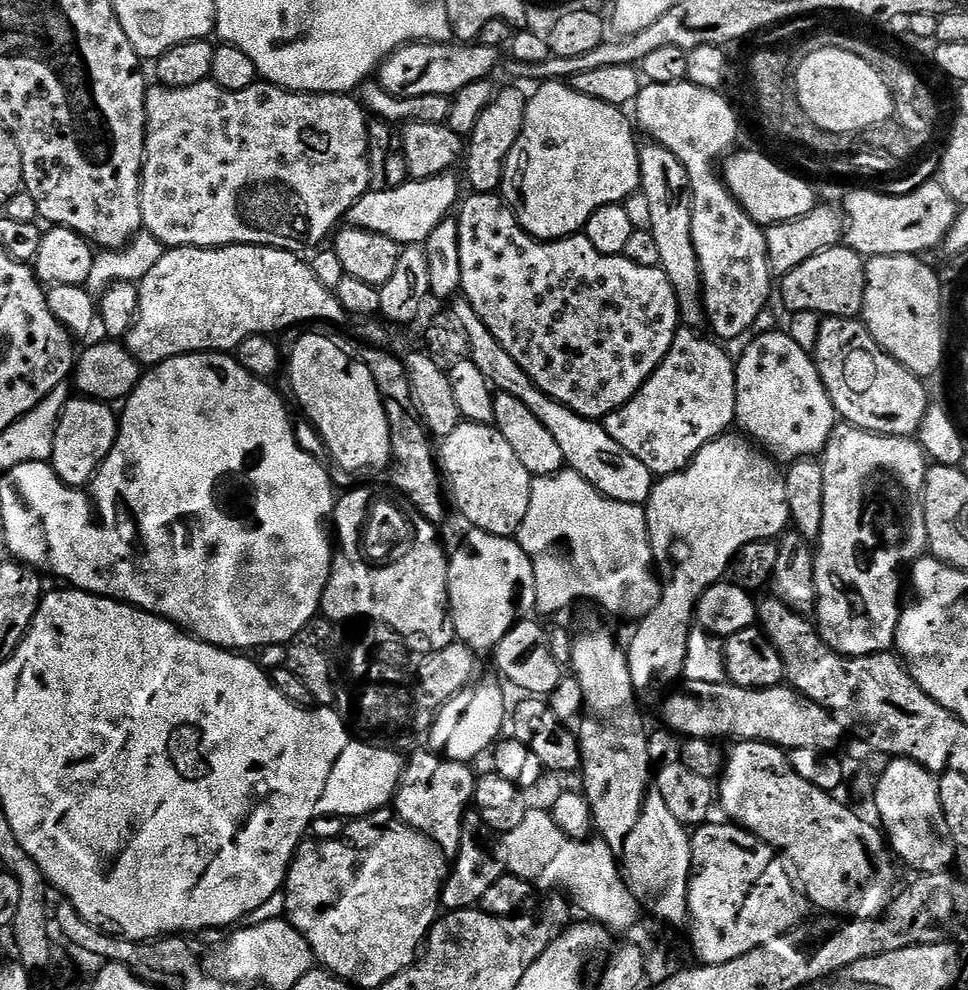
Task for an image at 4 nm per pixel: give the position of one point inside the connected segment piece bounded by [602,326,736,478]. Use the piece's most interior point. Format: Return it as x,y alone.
690,399

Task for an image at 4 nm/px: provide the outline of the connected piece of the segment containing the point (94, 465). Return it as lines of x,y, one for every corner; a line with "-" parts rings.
87,398
69,399
62,410
54,434
54,450
50,467
56,472
56,480
67,488
83,489
96,479
96,473
104,467
104,459
112,453
120,434
118,412
111,403

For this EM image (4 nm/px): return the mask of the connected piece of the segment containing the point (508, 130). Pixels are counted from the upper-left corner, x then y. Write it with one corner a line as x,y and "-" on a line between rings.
502,87
495,93
493,100
477,125
466,140
466,165
468,164
468,184
476,194
492,194
504,183
504,167
508,161
510,150
514,150
514,142
518,142
518,134
522,134
524,115
528,109
525,93
516,88

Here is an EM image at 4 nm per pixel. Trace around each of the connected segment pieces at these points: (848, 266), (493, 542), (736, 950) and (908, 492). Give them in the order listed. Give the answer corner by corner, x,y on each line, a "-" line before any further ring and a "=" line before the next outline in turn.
847,246
822,250
822,254
814,254
814,258
802,262
798,270
790,270
790,274
782,277
778,296
784,299
785,306
792,312
817,312
820,318
859,317
864,311
865,263
865,257
=
469,531
468,541
461,546
455,553
451,553
448,561
448,607
450,609
450,624
456,627
459,643
468,645
473,652
483,654
483,652
491,653
497,646
498,642
502,642
502,638
506,638
506,634
516,625
517,620
521,619
522,614
528,614
535,609
536,606
536,583
534,582
534,566
524,551
521,550
515,539
506,536
495,536
489,532
=
709,822
701,824
691,833
692,859
698,865
698,871
693,875
688,886
688,916
690,917
690,924
692,920
692,948
696,951
696,956
700,959
697,961
701,965
734,962
734,958
742,958
742,954
750,954
750,950
758,950
762,946
766,946
766,942
771,942
774,938
784,935
785,932
792,931
793,928
797,927
799,921
796,919
800,916
800,900
802,904
801,893
798,891
785,861
781,859
776,849
771,848
765,840
759,840
754,833
748,832
735,822
723,823
=
847,422
837,423
836,429
830,434
830,442
822,453
822,530
818,547
814,555
814,582
816,583
816,610
814,623
820,633
820,638
832,647
833,652
841,656
873,656
879,652
892,652
896,643
896,631
902,611
900,600
900,575
905,575
906,569
915,564
921,556
929,551
928,523
924,513
924,483
928,477
930,461
924,455
924,449
915,439
906,436
883,436
877,432
867,432

